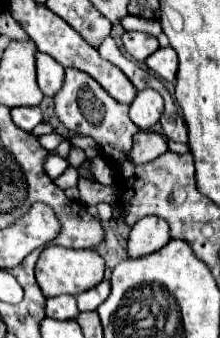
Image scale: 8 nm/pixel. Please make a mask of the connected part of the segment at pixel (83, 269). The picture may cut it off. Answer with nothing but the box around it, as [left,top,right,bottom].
[36,247,104,297]

